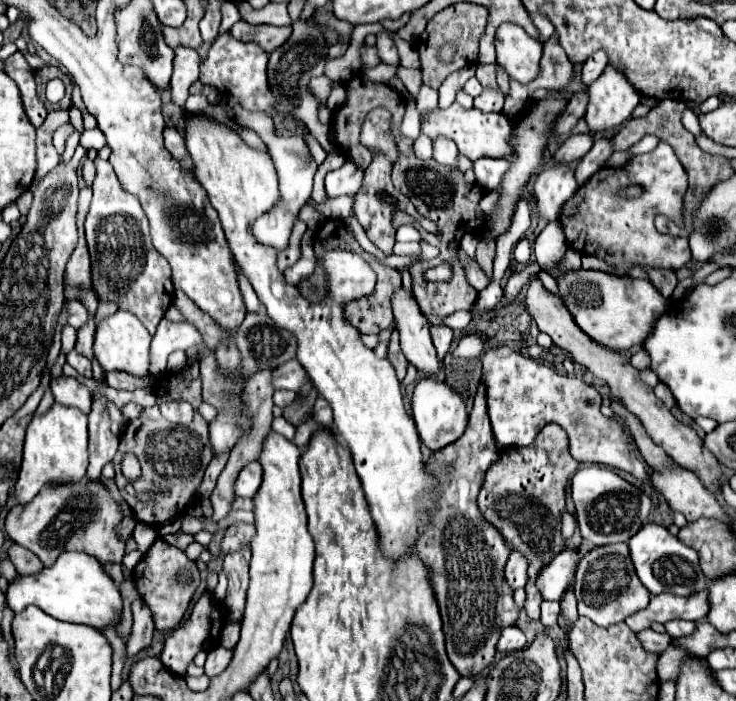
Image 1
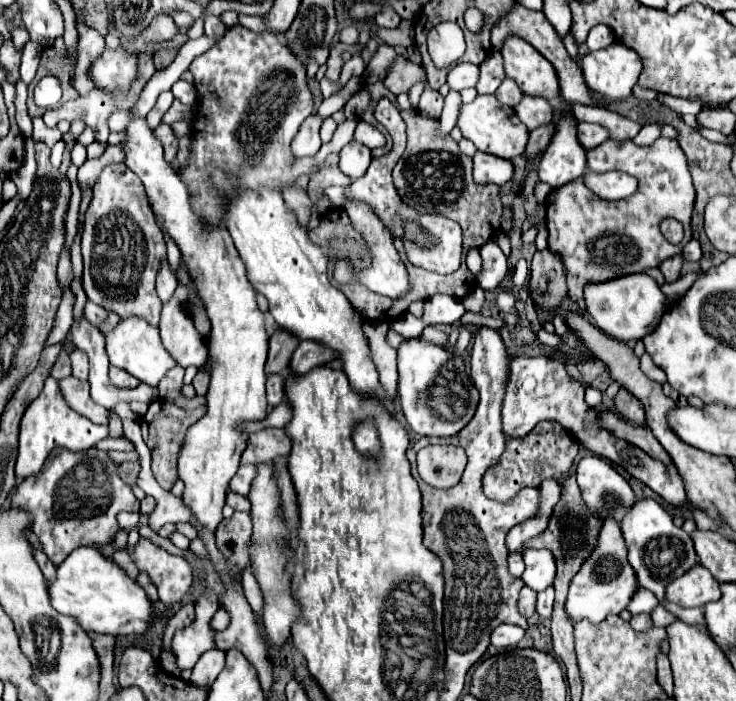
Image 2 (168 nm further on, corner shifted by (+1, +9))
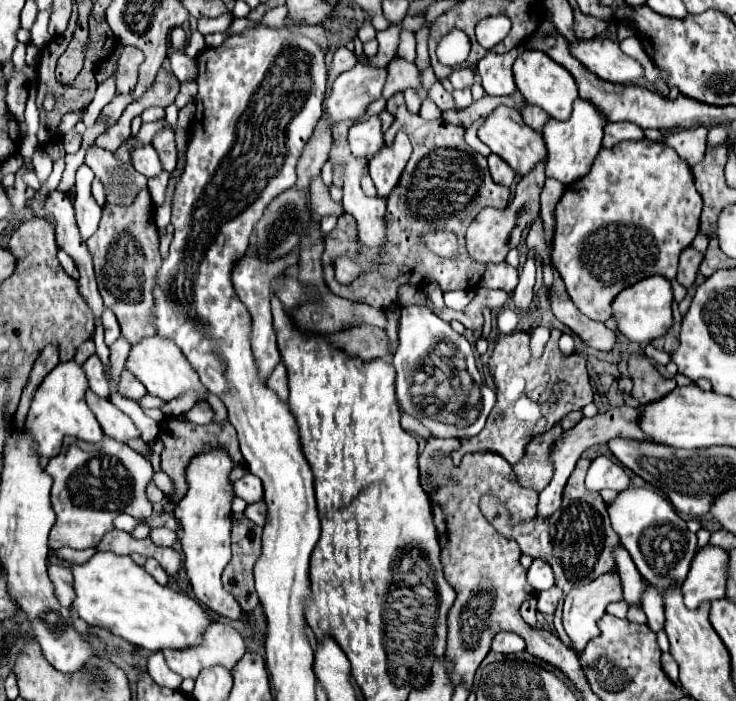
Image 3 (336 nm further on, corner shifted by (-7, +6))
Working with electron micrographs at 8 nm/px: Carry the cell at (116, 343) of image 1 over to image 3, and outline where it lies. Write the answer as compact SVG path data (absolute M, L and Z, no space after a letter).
M153 335L153 337L145 337L143 341L131 345L131 353L129 353L129 359L125 363L125 369L129 369L145 385L149 395L171 401L171 399L183 395L185 391L195 389L199 393L199 401L205 399L207 389L201 385L195 369L189 365L185 355L181 353L181 349L171 339Z

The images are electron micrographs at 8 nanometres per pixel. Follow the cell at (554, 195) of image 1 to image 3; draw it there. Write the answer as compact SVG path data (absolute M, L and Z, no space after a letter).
M583 99L575 101L575 109L573 115L567 121L557 121L557 119L547 119L547 123L543 125L543 139L547 145L547 177L559 179L561 183L571 183L579 181L581 177L585 177L591 171L591 165L601 149L601 137L603 137L603 127L605 127L605 119L601 119L601 115L597 113L597 109Z

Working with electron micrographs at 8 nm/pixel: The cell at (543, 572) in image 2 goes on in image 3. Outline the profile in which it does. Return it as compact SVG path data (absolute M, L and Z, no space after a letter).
M533 559L529 571L527 571L527 581L535 591L545 591L555 585L553 581L553 569L543 561L543 559Z

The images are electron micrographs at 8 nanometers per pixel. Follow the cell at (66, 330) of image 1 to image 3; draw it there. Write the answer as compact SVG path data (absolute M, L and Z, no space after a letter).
M45 347L45 349L41 351L39 359L37 359L35 365L33 365L33 371L31 371L29 381L27 381L27 385L25 385L25 389L23 389L23 395L21 395L19 409L17 409L17 413L15 413L15 419L17 419L17 421L15 421L15 429L17 429L17 431L21 431L21 427L23 427L25 415L27 415L27 411L29 411L29 405L31 405L31 401L33 401L33 395L35 395L37 387L39 387L41 381L49 375L49 371L55 369L57 365L59 365L57 347Z

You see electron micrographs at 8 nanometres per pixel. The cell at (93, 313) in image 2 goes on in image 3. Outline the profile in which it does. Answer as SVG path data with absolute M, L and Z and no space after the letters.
M111 309L103 311L103 327L105 327L105 343L107 345L115 343L121 333L119 333L119 323L117 323L117 319L115 319Z

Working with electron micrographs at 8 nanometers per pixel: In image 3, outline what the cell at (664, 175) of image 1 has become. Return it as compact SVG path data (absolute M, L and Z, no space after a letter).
M649 139L621 141L611 149L601 149L589 177L567 185L555 209L557 229L551 261L561 279L565 277L565 287L575 307L595 321L607 321L611 301L625 287L651 275L675 279L679 253L691 245L699 231L701 209L703 199L695 189L691 167L675 149Z

